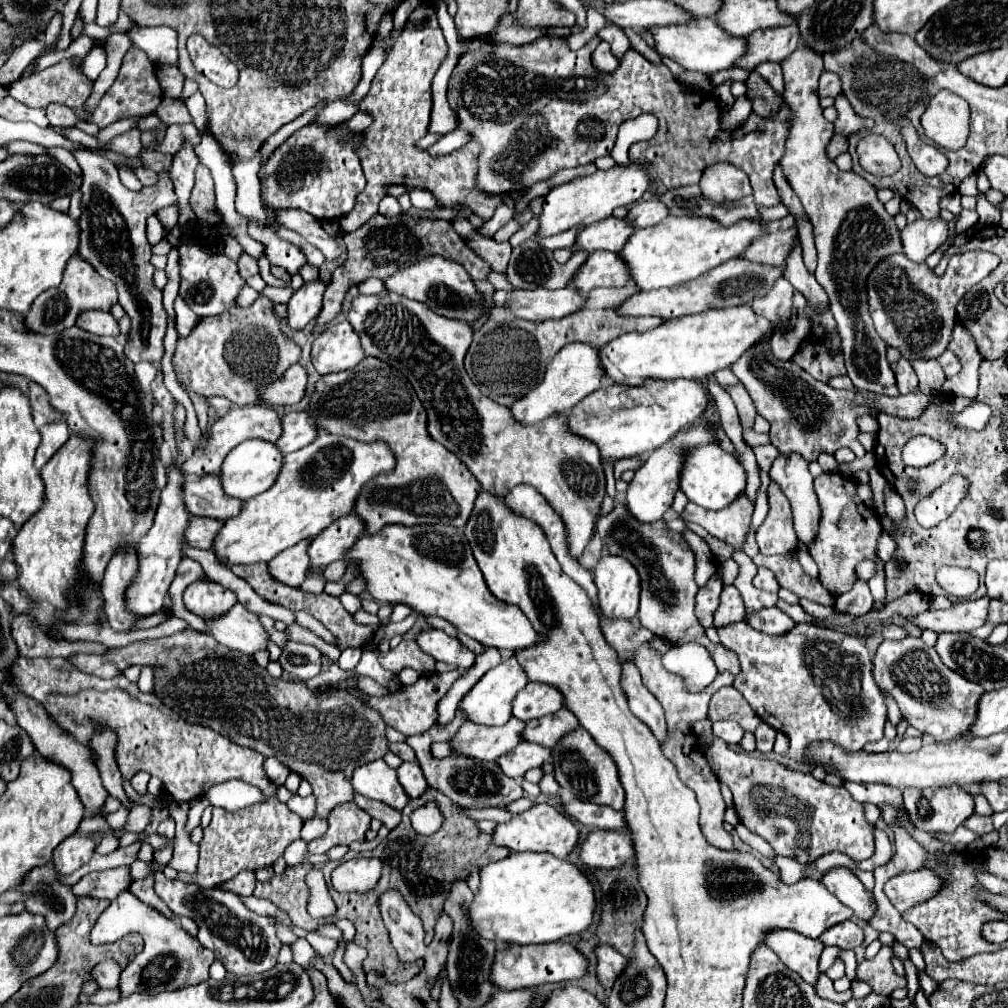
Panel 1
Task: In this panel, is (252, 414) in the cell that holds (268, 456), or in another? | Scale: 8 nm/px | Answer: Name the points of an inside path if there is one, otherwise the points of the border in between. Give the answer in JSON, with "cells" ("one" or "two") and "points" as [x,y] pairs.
{"cells":"two","points":[[219,476],[219,471],[225,457],[237,445],[249,439],[262,439],[263,441],[275,444]]}

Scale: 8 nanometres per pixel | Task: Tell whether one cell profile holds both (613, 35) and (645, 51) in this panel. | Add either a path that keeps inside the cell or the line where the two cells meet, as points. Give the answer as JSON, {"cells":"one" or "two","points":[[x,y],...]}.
{"cells":"two","points":[[622,28],[624,33],[626,33],[628,39],[630,39],[630,48]]}

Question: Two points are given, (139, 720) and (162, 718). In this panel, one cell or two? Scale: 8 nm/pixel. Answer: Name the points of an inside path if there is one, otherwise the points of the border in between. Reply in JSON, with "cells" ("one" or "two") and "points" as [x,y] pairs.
{"cells":"one","points":[[151,716]]}

